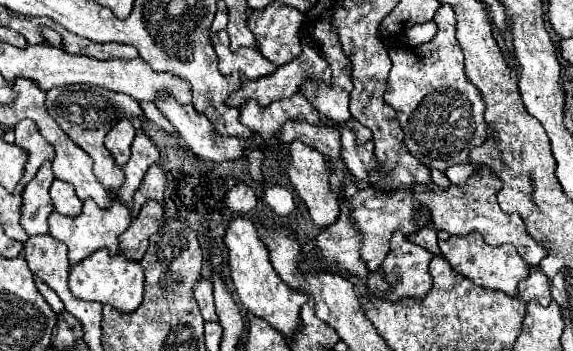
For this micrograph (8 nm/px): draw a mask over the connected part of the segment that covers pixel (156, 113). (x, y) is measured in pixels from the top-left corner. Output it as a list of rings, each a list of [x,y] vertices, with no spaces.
[[[140,102],[140,108],[142,108],[142,112],[144,112],[144,116],[146,116],[146,118],[154,120],[160,128],[166,128],[166,132],[176,134],[176,130],[168,124],[168,120],[162,116],[162,112],[156,108],[156,104],[150,104],[150,102]]]

